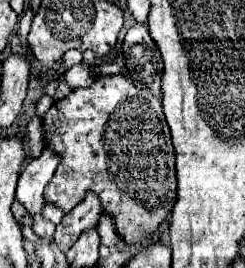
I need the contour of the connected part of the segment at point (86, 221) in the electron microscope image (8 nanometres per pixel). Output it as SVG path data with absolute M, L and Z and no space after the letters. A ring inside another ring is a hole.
M88 192L86 198L72 210L68 212L62 222L56 226L56 234L54 234L54 240L58 244L58 248L62 252L68 252L70 246L78 240L78 236L88 230L88 228L94 228L98 224L98 218L102 214L102 208L100 208L100 200L96 194Z

